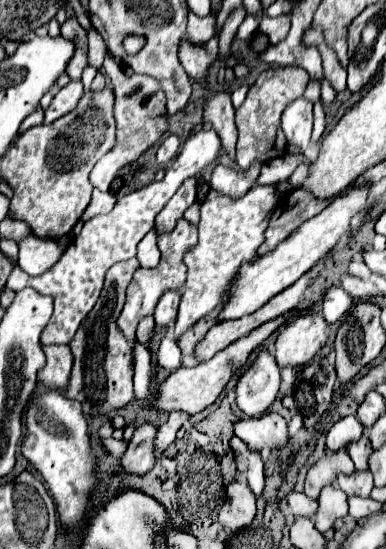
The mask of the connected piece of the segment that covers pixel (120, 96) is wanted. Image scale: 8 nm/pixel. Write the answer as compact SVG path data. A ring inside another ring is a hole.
M107 54L103 62L105 74L111 78L113 90L115 90L115 120L117 120L117 144L115 148L105 154L91 170L91 184L99 188L101 192L109 192L109 186L113 178L119 174L119 170L131 162L135 162L151 144L159 140L159 136L167 130L167 110L165 110L165 94L159 88L159 82L151 76L133 74L125 76L119 68L119 64L113 60L111 54Z

